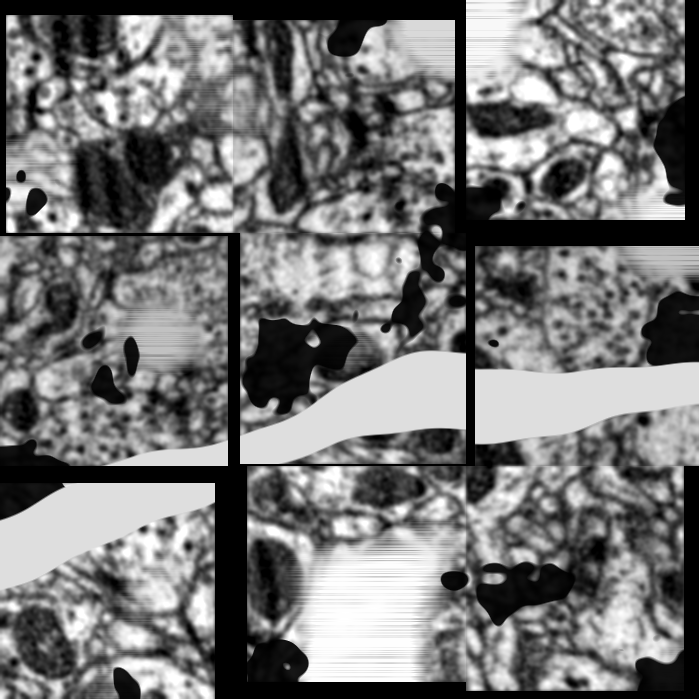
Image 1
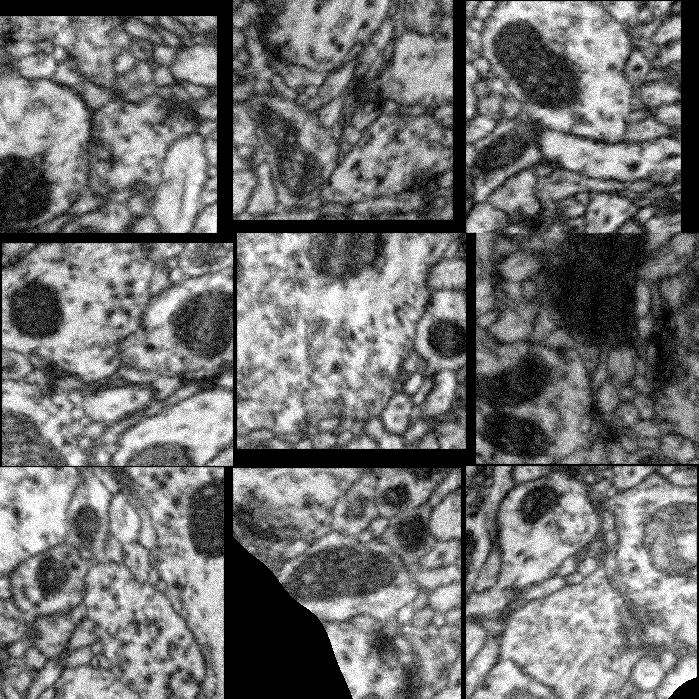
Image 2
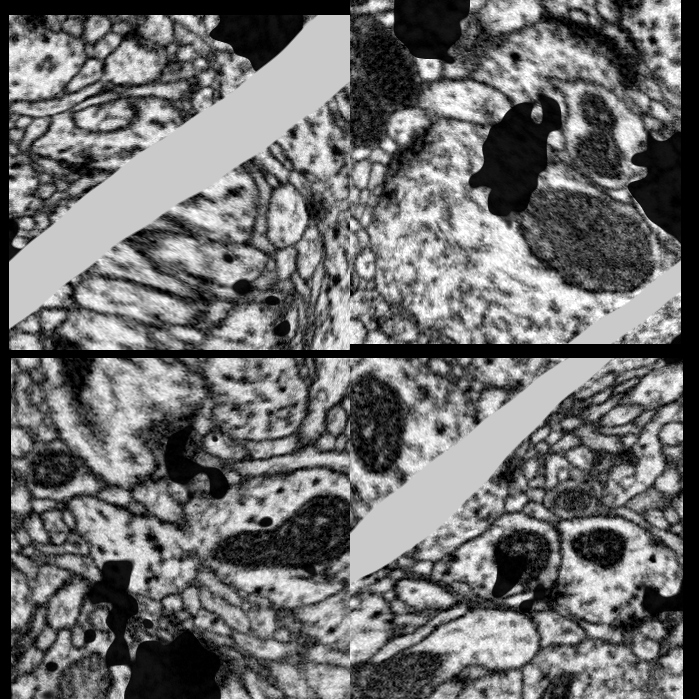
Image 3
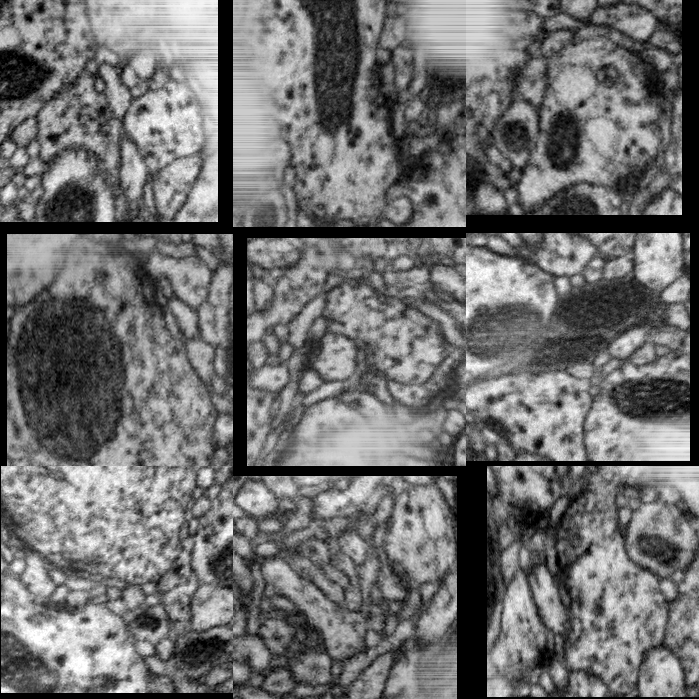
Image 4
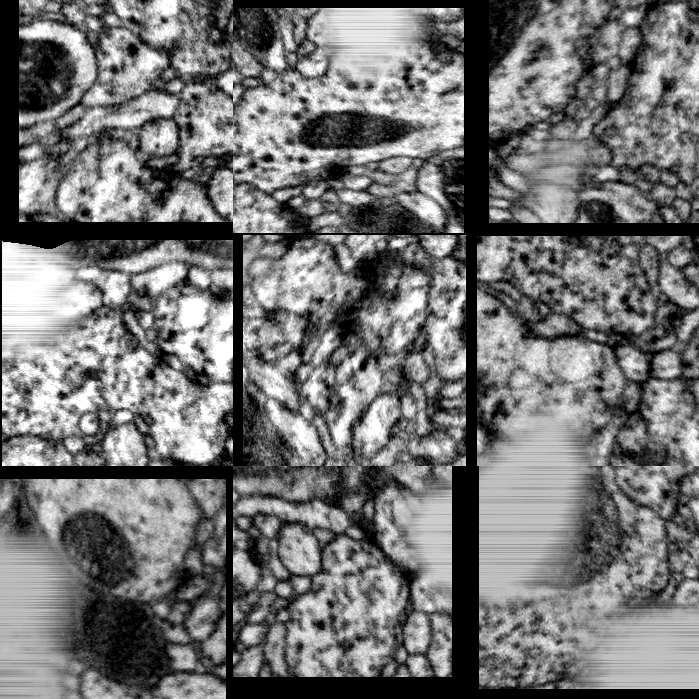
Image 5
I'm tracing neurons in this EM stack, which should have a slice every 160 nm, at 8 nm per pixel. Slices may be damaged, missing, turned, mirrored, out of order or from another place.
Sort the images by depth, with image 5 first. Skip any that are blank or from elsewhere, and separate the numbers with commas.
5, 4, 3, 2, 1

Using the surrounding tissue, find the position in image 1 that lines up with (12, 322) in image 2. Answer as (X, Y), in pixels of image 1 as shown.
(69, 439)

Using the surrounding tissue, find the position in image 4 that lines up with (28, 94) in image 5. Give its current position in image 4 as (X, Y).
(93, 197)

